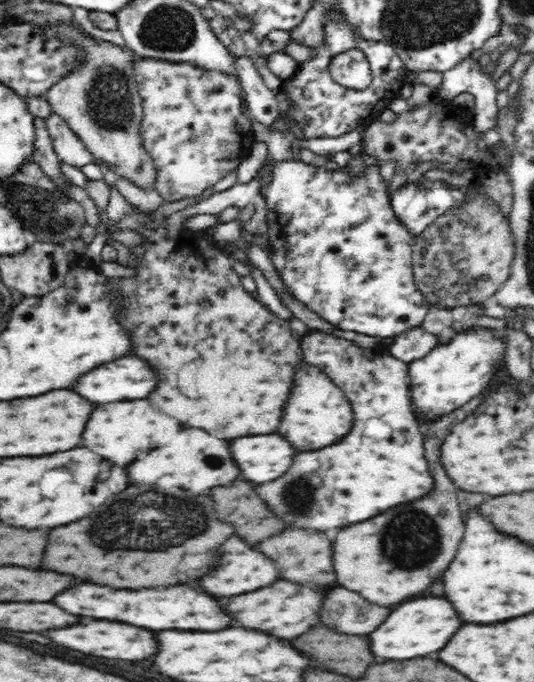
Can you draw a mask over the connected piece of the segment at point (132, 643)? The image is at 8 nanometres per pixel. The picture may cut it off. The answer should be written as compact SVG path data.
M92 620L82 626L72 626L66 630L52 630L48 632L50 638L62 646L68 646L72 650L80 650L84 654L100 656L100 658L116 658L116 660L130 660L130 662L142 662L152 656L152 630L136 628L130 624L120 622L108 622L108 620Z

